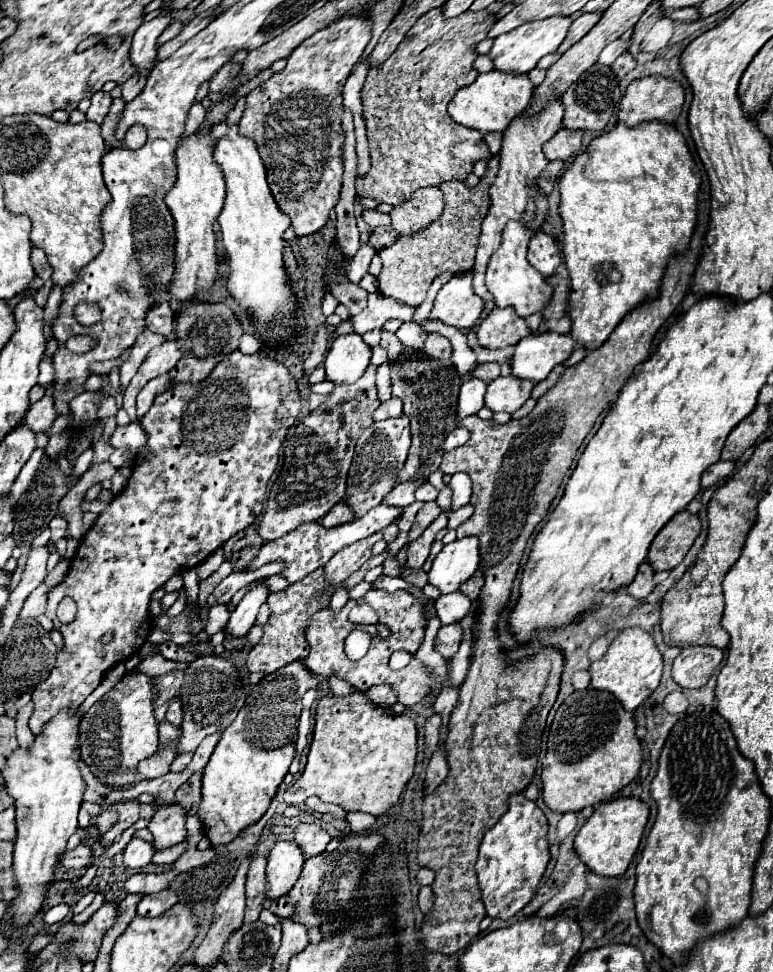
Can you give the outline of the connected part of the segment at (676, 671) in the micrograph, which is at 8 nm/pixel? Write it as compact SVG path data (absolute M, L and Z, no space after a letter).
M683 647L673 663L673 679L681 687L699 689L711 679L721 661L723 651L717 647Z

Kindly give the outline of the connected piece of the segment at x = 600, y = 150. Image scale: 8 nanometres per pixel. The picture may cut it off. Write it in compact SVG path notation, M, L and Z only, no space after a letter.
M647 121L647 123L641 123L637 127L627 127L627 125L619 123L615 129L595 137L591 141L591 145L587 147L587 151L577 155L573 167L567 169L565 175L559 179L559 189L561 189L559 211L561 211L561 219L563 219L563 257L565 257L565 263L569 267L569 281L573 277L573 291L569 297L569 303L571 303L569 317L573 321L571 335L575 339L579 339L579 343L583 347L587 347L587 349L601 347L607 341L607 337L611 335L611 331L619 325L619 321L631 309L635 309L643 301L655 297L659 283L661 283L661 277L663 277L663 271L667 267L667 259L671 255L675 255L677 251L685 249L685 245L689 243L689 239L693 235L693 229L697 223L697 191L699 191L699 185L701 185L701 169L695 163L685 137L675 129L673 123L663 123L663 121Z

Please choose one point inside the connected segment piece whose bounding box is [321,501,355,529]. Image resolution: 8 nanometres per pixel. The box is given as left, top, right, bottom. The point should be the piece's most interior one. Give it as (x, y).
(339, 515)

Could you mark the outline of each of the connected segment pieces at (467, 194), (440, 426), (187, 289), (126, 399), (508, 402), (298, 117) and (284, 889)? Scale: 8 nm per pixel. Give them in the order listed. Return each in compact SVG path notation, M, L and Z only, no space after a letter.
M499 155L489 159L487 173L483 175L477 187L467 187L463 181L441 183L439 189L443 189L443 195L445 195L445 211L439 217L439 221L419 231L419 235L415 237L403 235L391 247L385 247L379 251L379 257L383 261L383 271L377 279L379 279L379 291L385 297L397 299L411 307L419 307L435 277L447 271L453 275L473 271L481 223L489 213L489 205L491 205L489 187L493 185L497 171L499 171Z
M443 361L439 365L425 367L423 371L415 371L413 377L393 379L393 395L403 401L403 413L411 421L411 447L405 467L403 471L399 471L399 483L411 479L427 479L433 471L439 469L445 453L445 435L449 435L457 427L459 387L461 377L451 361Z
M211 131L207 135L191 135L177 147L177 183L165 195L165 203L175 219L175 273L169 293L177 301L191 301L209 291L217 279L217 231L215 223L223 209L225 181L219 165L213 161Z
M167 339L163 345L155 347L147 355L145 363L139 367L137 375L133 377L131 385L127 387L127 391L123 395L123 409L129 413L131 421L137 421L137 417L135 417L135 397L143 389L143 385L147 381L151 381L153 377L159 377L161 373L171 371L181 357L183 357L183 351L177 347L175 339Z
M497 377L489 383L485 405L491 411L505 411L513 413L517 411L529 397L533 389L533 381L519 379L519 377Z
M365 15L343 17L337 23L333 23L329 29L323 29L315 33L311 39L303 41L287 59L285 71L275 73L263 85L263 89L257 87L247 95L247 109L239 121L239 133L255 139L261 159L267 167L267 181L273 191L273 197L279 209L291 217L291 225L299 237L317 233L329 221L329 211L339 201L341 177L343 177L341 89L349 77L351 67L363 55L369 41L371 41L371 21Z
M279 841L267 861L267 897L279 899L287 895L301 875L305 857L297 843Z

